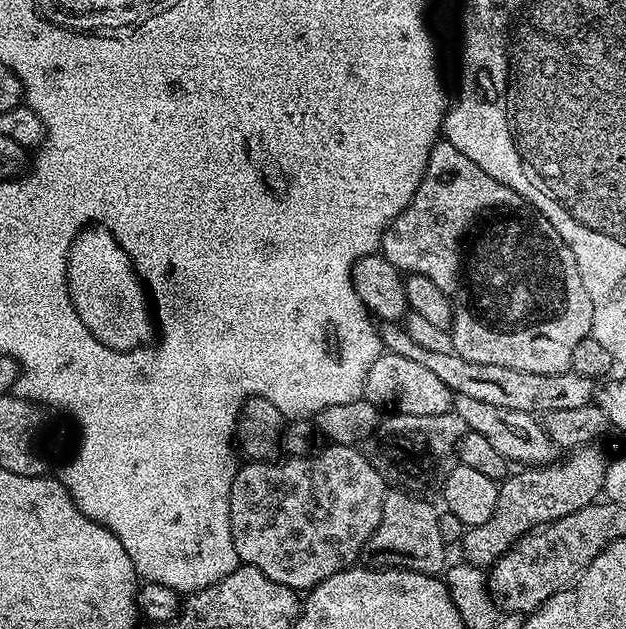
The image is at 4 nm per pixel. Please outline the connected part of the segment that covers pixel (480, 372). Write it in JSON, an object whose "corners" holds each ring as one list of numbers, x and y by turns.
{"corners":[[385,322,380,325,381,347,385,352,399,354,399,358,411,358,419,366,427,366,431,374,437,375,449,391,467,398,476,398,490,406,503,406,507,410,523,410,544,414,555,410,572,410,587,406,595,400,595,382,583,374,560,372,559,374,531,374,523,370,511,370,507,366,487,366,483,362,467,362,467,358,456,352,438,354,435,350,423,350,411,339,411,334,400,323]]}

